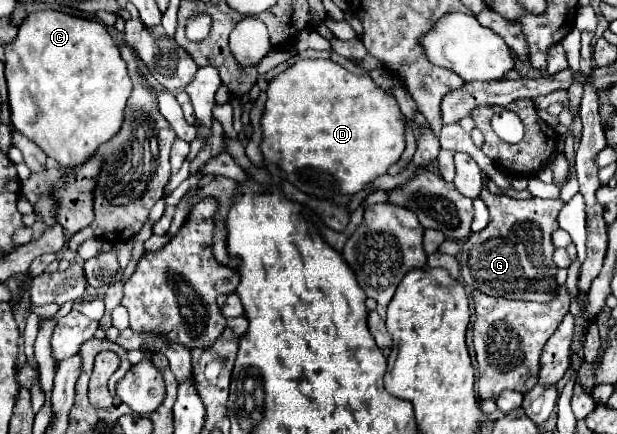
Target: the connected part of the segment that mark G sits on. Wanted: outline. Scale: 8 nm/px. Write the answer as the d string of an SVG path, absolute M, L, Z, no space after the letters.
M484 177L481 199L485 201L489 209L489 225L479 231L471 233L467 241L461 247L461 277L465 285L479 289L485 295L497 295L505 299L525 299L525 301L549 301L555 295L557 283L555 283L555 273L557 267L551 259L553 255L553 243L551 243L551 233L557 229L557 213L563 207L561 199L529 199L529 201L517 201L509 199L507 195L493 195L487 191L485 184L488 180Z

